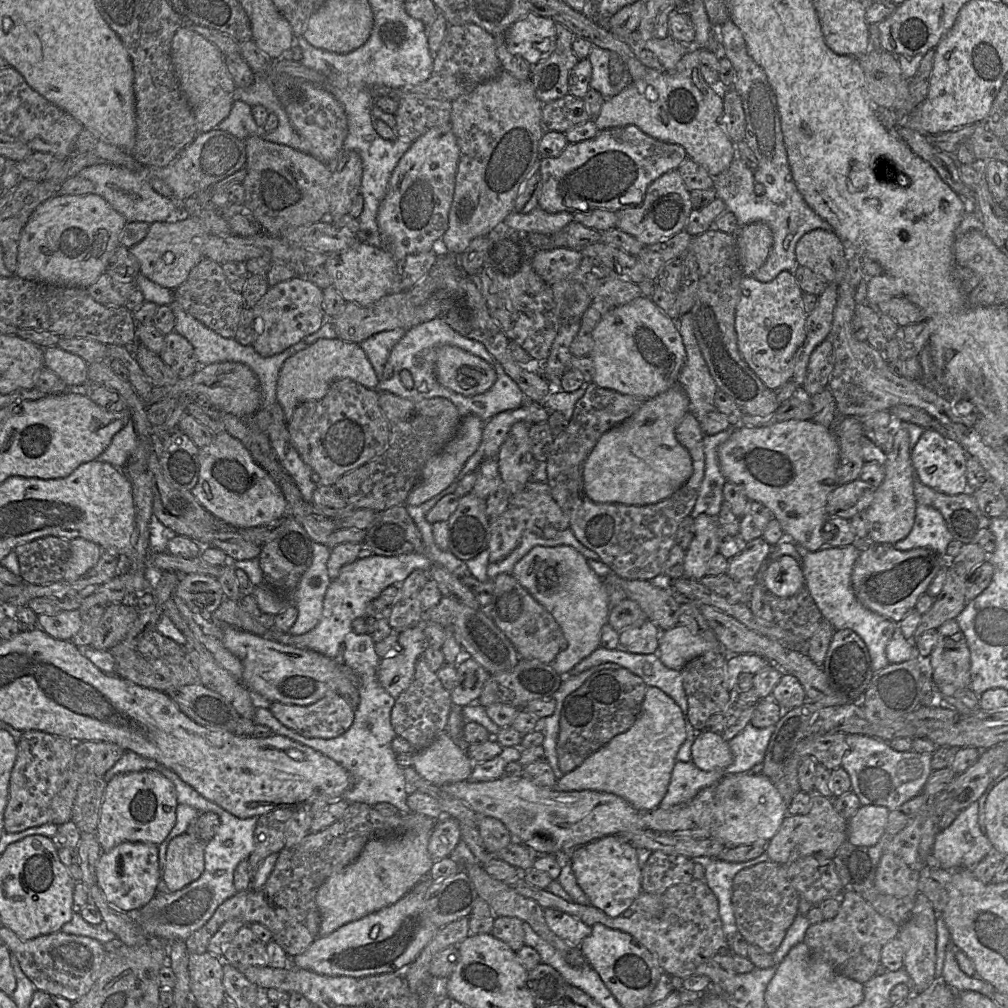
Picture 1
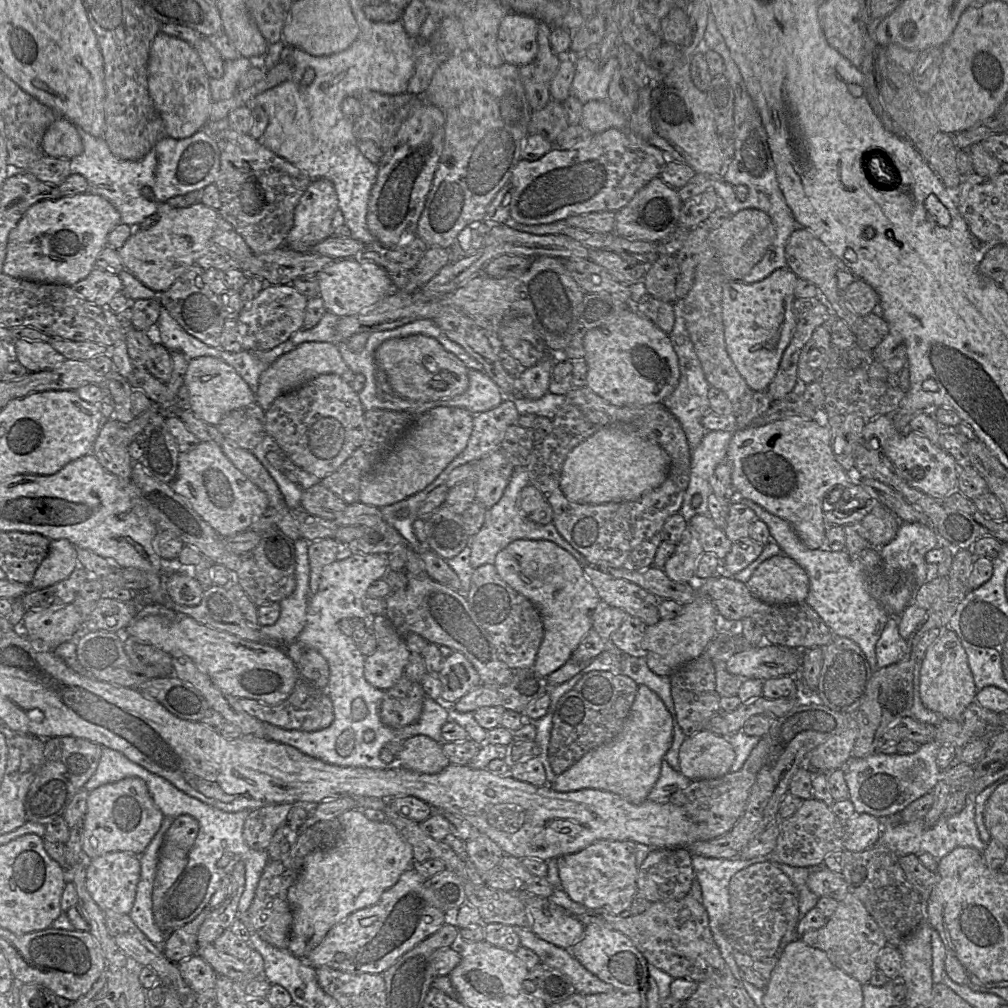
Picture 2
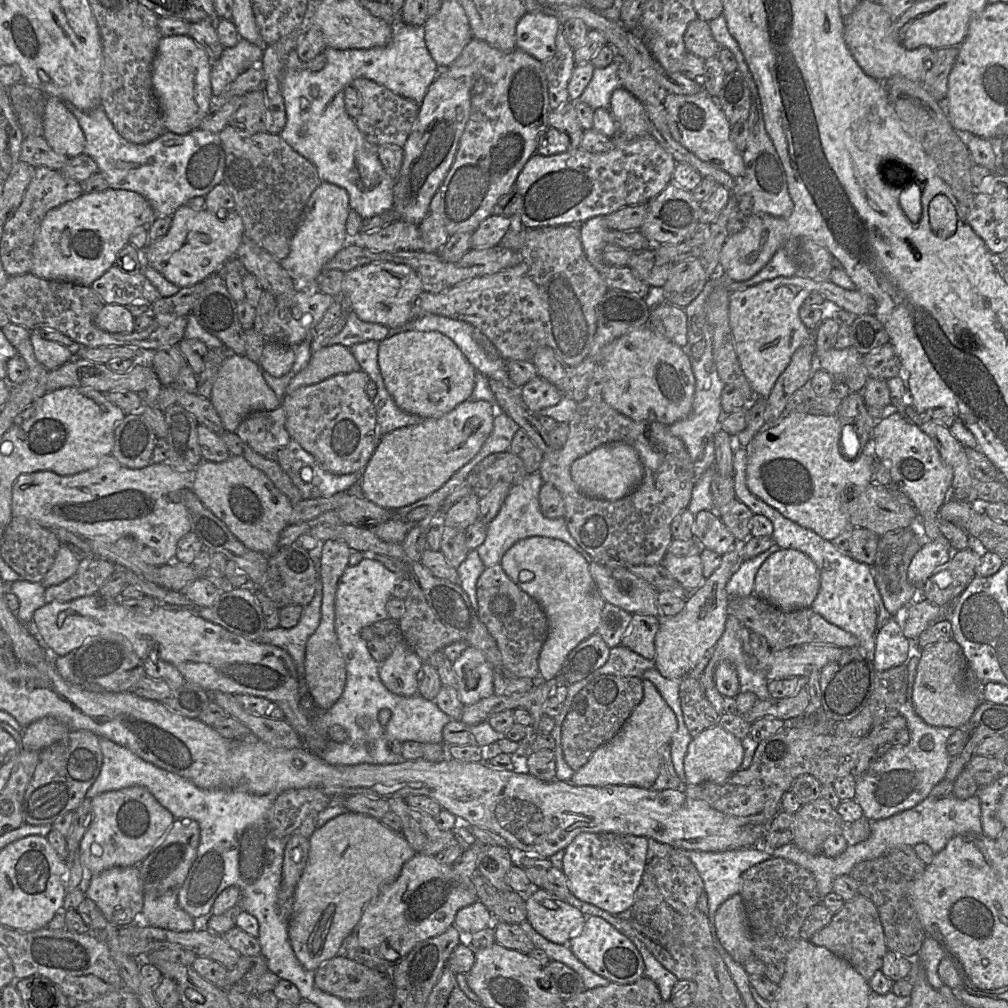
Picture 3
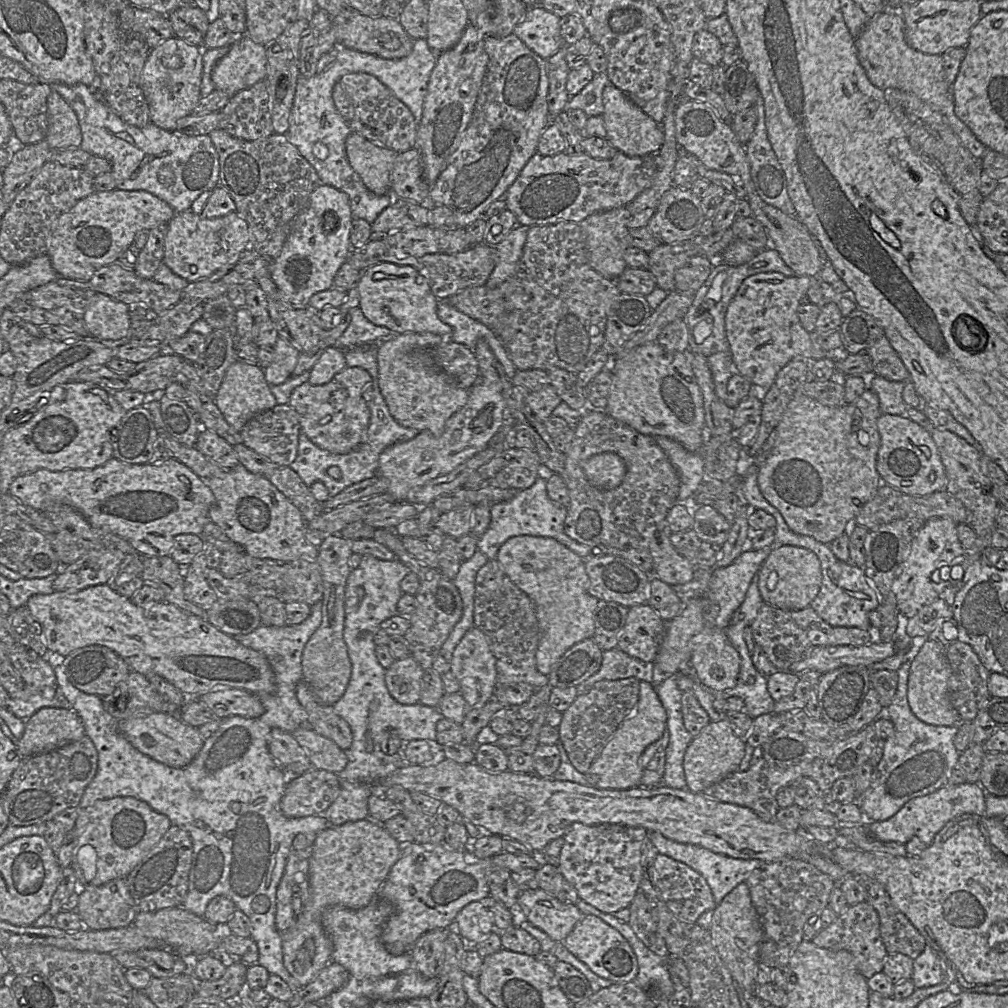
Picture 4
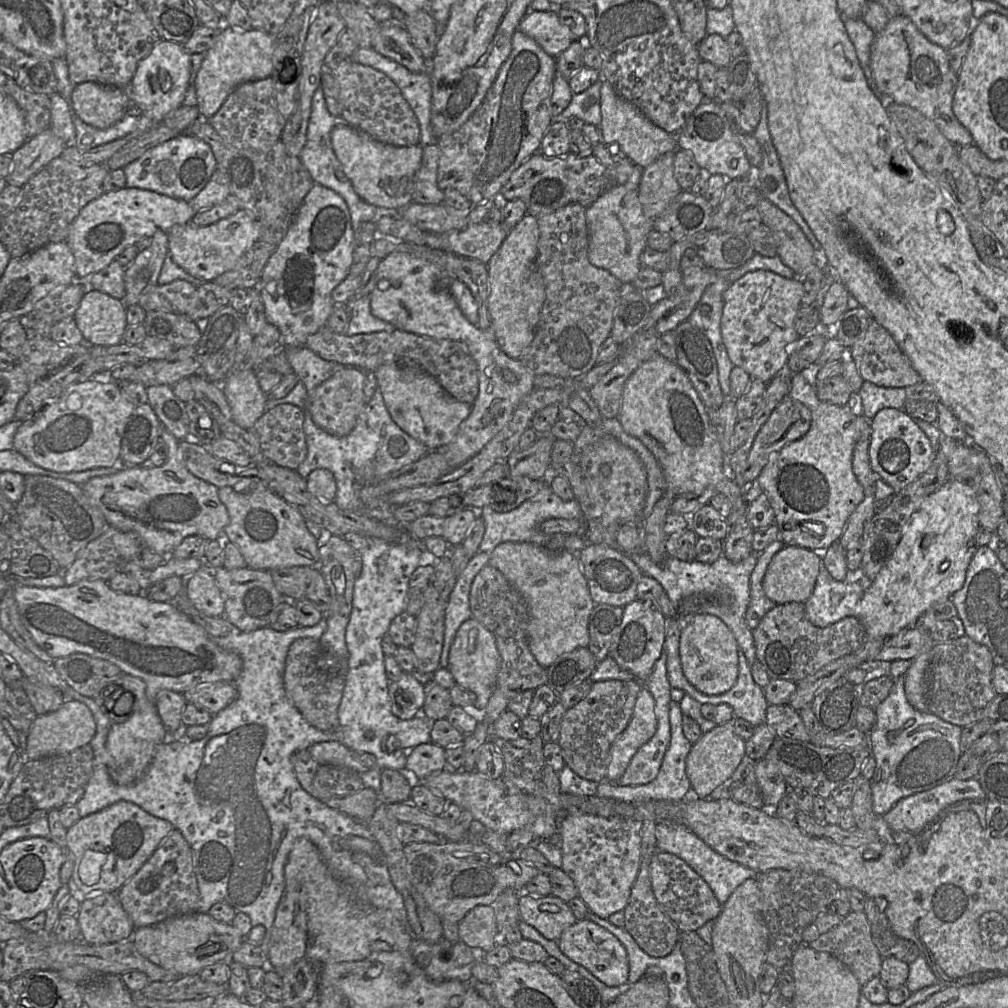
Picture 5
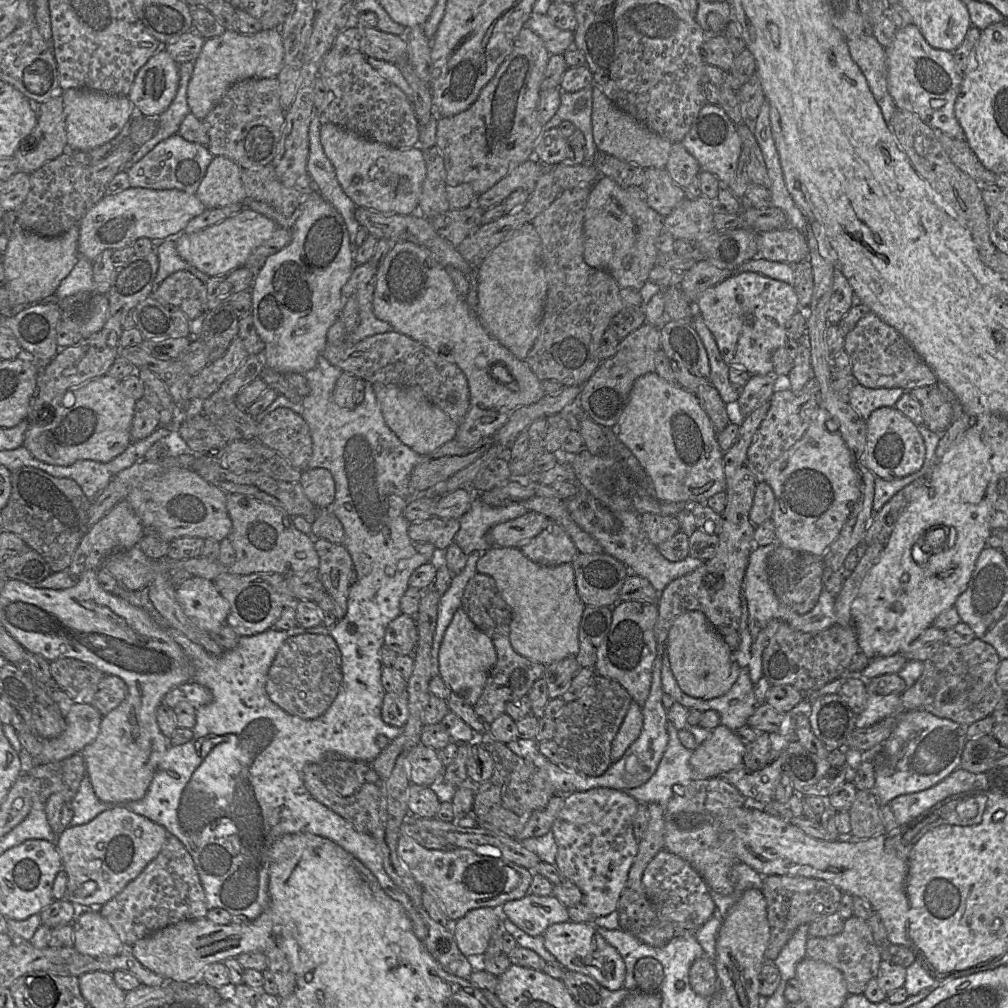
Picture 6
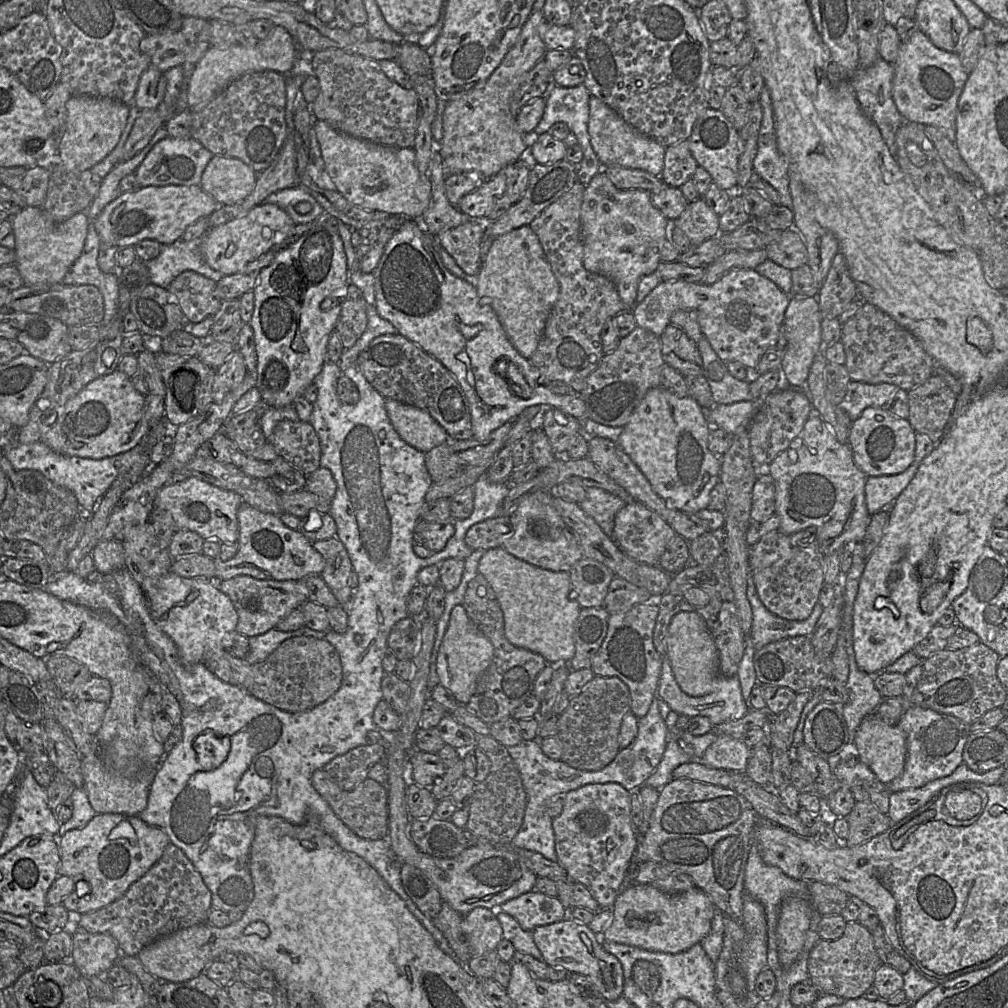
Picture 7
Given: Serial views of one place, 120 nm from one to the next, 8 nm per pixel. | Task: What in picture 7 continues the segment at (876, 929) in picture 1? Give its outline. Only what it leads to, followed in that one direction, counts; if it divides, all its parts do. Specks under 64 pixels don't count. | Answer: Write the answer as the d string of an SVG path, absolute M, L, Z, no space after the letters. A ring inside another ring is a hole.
M858 921L847 922L840 938L820 939L811 949L808 958L809 982L820 994L856 999L873 985L875 973L881 964L872 933Z

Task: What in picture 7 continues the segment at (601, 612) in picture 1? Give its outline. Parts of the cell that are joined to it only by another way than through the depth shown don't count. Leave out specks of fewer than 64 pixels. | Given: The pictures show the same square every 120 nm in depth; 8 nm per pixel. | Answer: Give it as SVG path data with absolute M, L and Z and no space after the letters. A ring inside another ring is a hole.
M498 547L485 551L478 573L490 584L499 602L506 639L541 655L548 664L568 664L575 655L575 624L582 609L573 596L570 572L534 566Z

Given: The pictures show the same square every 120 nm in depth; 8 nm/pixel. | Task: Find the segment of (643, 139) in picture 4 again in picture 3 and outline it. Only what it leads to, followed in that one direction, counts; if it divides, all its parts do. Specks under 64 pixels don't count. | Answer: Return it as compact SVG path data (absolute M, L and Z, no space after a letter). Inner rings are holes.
M621 87L613 92L609 111L619 126L618 136L627 140L650 136L649 119L643 103L626 89Z

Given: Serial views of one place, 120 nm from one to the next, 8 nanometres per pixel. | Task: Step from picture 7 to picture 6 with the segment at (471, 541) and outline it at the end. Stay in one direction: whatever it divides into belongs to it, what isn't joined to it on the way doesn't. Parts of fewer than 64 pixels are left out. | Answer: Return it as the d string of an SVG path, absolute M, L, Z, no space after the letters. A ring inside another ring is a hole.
M535 511L493 526L486 534L491 547L522 547L541 533L549 524L549 518Z

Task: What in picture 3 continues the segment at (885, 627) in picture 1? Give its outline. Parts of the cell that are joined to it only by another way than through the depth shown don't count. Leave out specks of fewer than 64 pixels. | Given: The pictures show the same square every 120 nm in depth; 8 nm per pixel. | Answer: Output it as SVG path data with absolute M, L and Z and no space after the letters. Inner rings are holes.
M738 447L733 459L735 497L753 514L763 515L772 522L772 539L780 548L799 550L815 562L820 574L820 589L810 608L829 623L854 635L858 639L858 648L872 661L877 635L892 616L884 607L871 566L854 560L848 553L840 552L831 541L787 519L778 510L752 494L746 484L746 464L746 450L744 447Z

